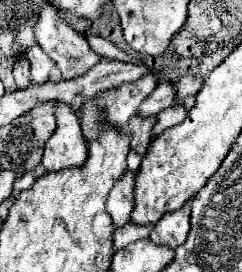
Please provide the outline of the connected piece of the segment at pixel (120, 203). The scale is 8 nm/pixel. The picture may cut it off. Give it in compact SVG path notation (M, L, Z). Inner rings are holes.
M128 171L116 183L116 187L110 191L106 207L108 207L108 213L112 215L116 227L130 223L130 215L134 209L134 175L132 175L132 171Z

